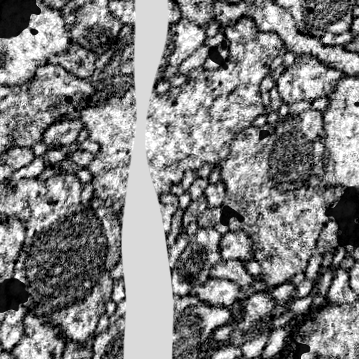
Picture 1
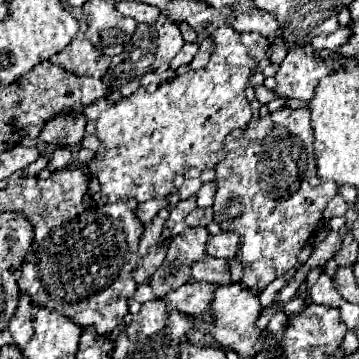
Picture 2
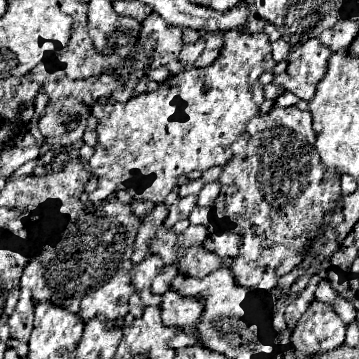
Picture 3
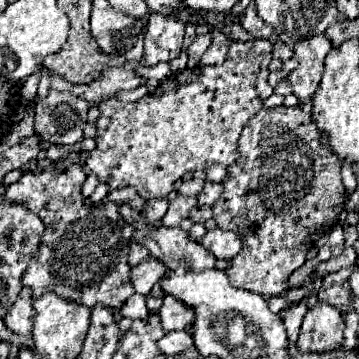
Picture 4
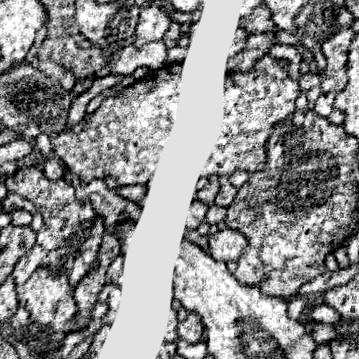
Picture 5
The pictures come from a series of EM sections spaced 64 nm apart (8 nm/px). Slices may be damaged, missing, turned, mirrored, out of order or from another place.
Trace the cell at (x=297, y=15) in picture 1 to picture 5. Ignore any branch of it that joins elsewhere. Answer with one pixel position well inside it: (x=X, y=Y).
(x=314, y=15)

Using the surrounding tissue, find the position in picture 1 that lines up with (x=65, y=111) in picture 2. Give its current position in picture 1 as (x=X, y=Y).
(x=62, y=111)

